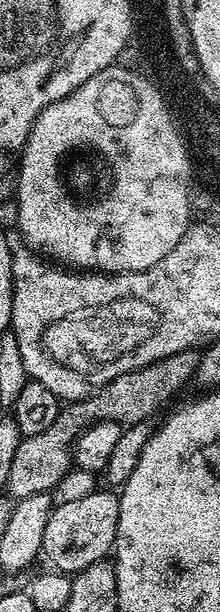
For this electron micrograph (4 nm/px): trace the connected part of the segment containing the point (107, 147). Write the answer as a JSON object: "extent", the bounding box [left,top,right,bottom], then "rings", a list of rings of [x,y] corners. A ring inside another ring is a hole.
{"extent":[16,72,188,274],"rings":[[[102,72],[100,75],[94,76],[94,80],[84,82],[84,86],[72,90],[72,94],[60,98],[60,102],[52,102],[52,106],[48,106],[36,118],[36,122],[26,139],[26,146],[20,153],[20,163],[16,168],[18,178],[16,228],[22,231],[22,236],[26,239],[23,240],[25,247],[29,248],[32,252],[38,253],[39,256],[45,258],[47,261],[57,262],[67,269],[89,270],[94,274],[139,272],[140,270],[148,270],[148,266],[156,266],[156,262],[160,262],[160,258],[164,258],[164,254],[168,254],[168,250],[172,250],[172,246],[176,242],[180,242],[180,238],[182,237],[181,231],[176,230],[175,232],[170,232],[170,228],[174,228],[178,224],[178,198],[179,202],[186,202],[188,198],[188,189],[185,184],[180,182],[186,174],[186,171],[180,166],[180,159],[183,156],[181,147],[182,144],[176,144],[174,128],[170,128],[170,120],[166,120],[166,112],[162,112],[162,100],[158,100],[158,96],[154,96],[150,84],[145,84],[143,80],[138,80],[136,74],[131,74],[130,72]],[[73,148],[95,148],[110,163],[110,172],[114,175],[114,185],[111,186],[106,200],[98,200],[95,204],[86,204],[90,202],[83,202],[81,199],[75,198],[70,189],[66,187],[62,159]]]}

